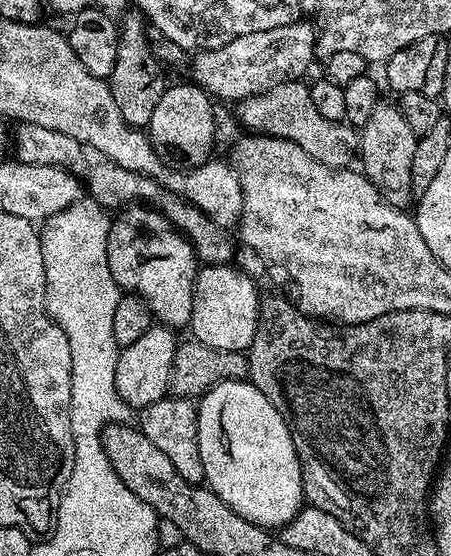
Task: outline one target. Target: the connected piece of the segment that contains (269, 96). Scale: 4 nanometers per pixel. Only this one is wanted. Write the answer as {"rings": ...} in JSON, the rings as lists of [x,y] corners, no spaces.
{"rings":[[[304,81],[280,82],[262,94],[240,99],[237,114],[246,131],[255,134],[270,134],[273,138],[289,140],[299,144],[307,156],[334,168],[345,168],[354,161],[359,150],[359,134],[345,122],[332,122],[327,116],[319,116],[315,103],[311,100],[309,86]]]}

